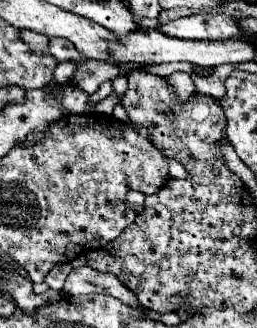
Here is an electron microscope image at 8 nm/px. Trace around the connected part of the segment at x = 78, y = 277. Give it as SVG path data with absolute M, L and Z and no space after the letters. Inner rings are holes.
M88 266L72 270L70 276L66 278L62 292L64 294L92 294L92 292L108 294L108 296L114 296L116 300L120 300L126 306L140 308L138 298L128 288L124 288L124 284L120 284L120 280L116 280L112 274L96 272Z

